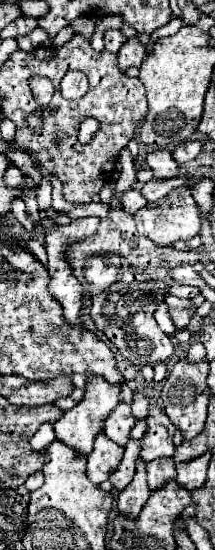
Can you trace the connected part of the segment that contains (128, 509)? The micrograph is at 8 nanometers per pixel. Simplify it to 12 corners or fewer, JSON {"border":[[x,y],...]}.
{"border":[[145,463],[117,497],[117,509],[125,517],[139,517],[149,499]]}

